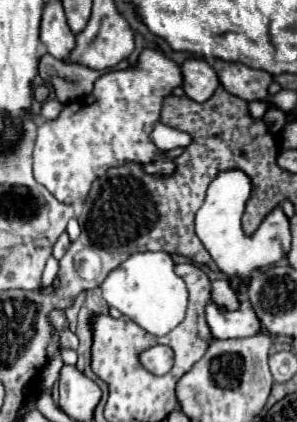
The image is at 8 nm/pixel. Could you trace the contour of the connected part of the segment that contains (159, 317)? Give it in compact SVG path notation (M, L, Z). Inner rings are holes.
M165 251L133 253L103 281L103 299L109 307L115 307L121 315L141 325L147 333L167 335L183 321L187 309L187 287L183 279L175 275L173 267L175 263Z

